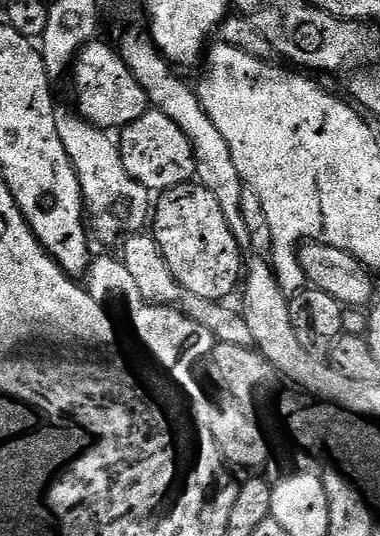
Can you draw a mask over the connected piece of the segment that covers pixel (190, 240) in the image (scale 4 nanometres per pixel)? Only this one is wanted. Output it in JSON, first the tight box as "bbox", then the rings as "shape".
{"bbox":[152,182,244,300],"shape":[[[191,182],[161,193],[152,212],[152,228],[153,224],[152,235],[160,254],[185,295],[187,292],[198,300],[222,300],[233,292],[235,295],[244,260],[238,257],[235,237],[218,203],[202,184]]]}

